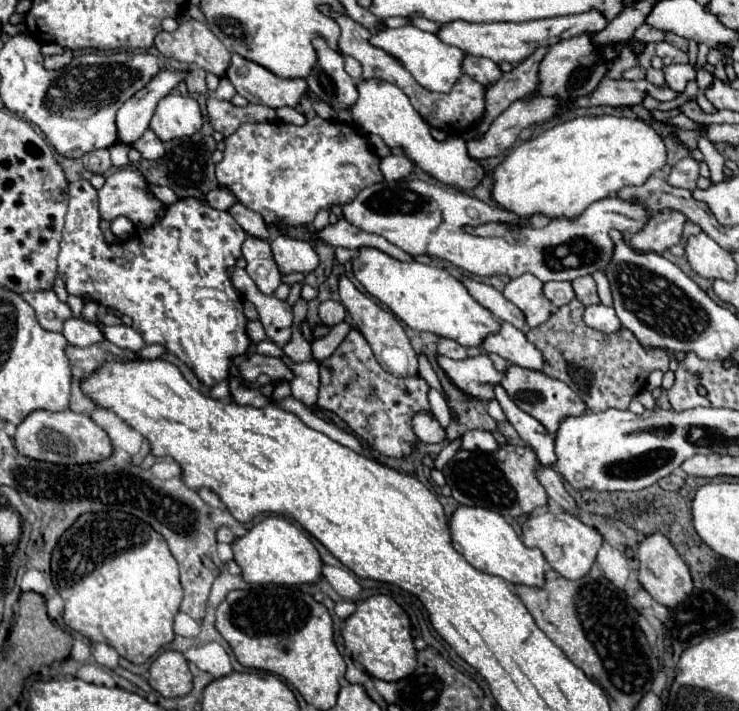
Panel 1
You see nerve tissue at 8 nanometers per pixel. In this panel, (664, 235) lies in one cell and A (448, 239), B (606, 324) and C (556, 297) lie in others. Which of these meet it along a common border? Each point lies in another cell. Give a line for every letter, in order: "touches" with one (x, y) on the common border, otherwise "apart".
A: touches (641, 228)
B: apart
C: apart

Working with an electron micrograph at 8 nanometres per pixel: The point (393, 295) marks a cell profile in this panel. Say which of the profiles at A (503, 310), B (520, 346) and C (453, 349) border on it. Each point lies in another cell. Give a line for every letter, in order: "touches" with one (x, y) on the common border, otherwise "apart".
A: touches (479, 302)
B: touches (491, 334)
C: touches (455, 341)

